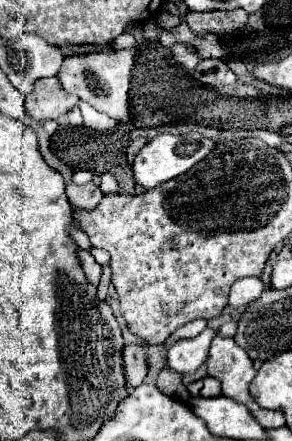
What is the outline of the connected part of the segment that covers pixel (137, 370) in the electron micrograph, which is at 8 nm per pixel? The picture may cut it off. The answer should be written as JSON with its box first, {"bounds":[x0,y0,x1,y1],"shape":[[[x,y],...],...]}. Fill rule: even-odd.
{"bounds":[123,344,149,388],"shape":[[[143,344],[125,346],[123,362],[125,362],[125,376],[129,378],[129,388],[141,386],[143,380],[145,380],[145,376],[147,376],[147,372],[149,372],[145,346]]]}

